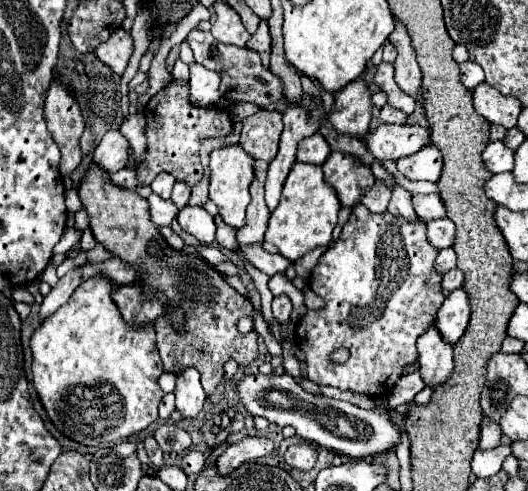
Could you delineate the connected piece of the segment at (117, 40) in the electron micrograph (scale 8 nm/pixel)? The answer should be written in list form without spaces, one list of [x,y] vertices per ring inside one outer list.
[[[119,28],[117,32],[113,32],[109,36],[109,40],[105,40],[95,54],[99,56],[99,60],[103,60],[113,72],[123,74],[127,68],[127,62],[133,54],[133,38],[129,32],[125,32],[123,28]]]

